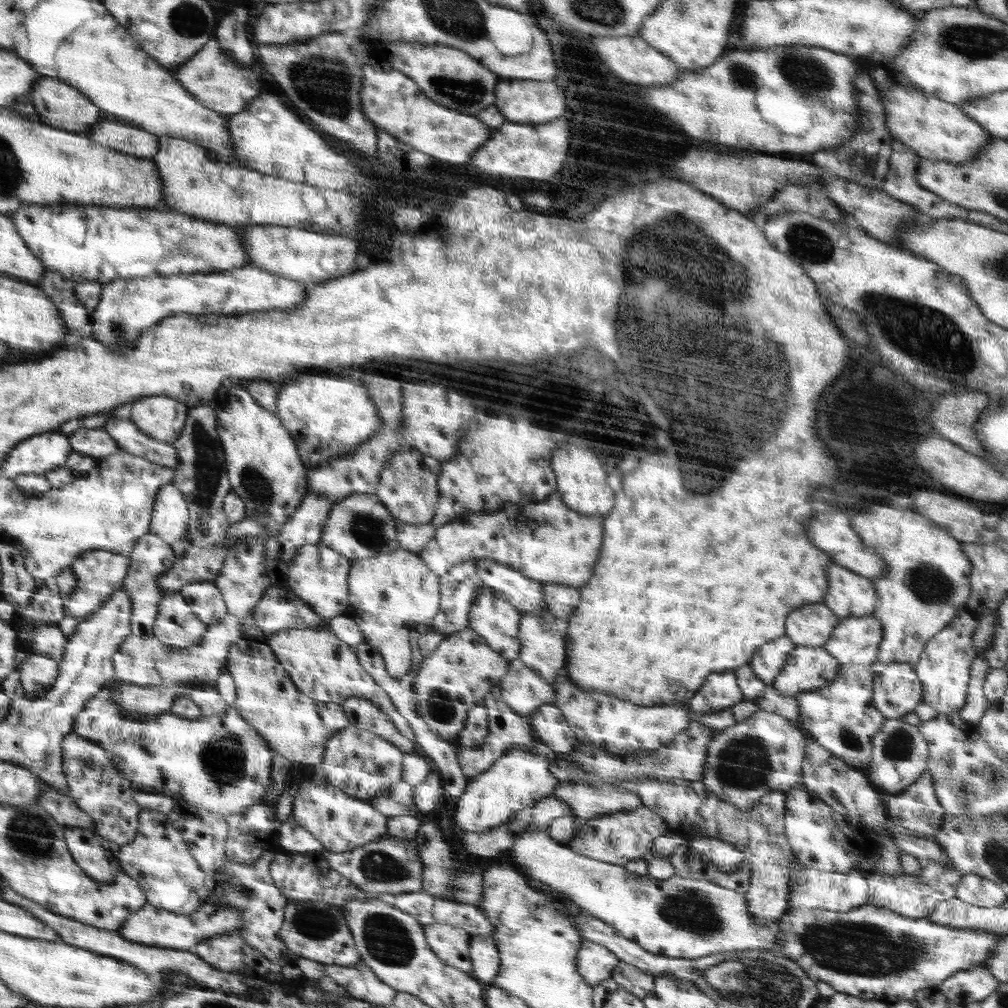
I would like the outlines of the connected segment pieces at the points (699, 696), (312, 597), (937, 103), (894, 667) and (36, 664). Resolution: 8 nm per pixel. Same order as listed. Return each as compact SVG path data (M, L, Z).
M724 671L710 674L686 707L694 714L712 714L743 701L738 679L733 672Z
M306 544L296 549L294 560L288 566L290 589L325 620L342 615L349 606L347 580L351 561L334 549L320 544Z
M895 83L881 96L879 94L879 97L885 110L885 125L891 138L899 140L908 148L915 150L919 157L929 161L962 164L977 157L983 146L995 138L966 116L959 105L950 104L920 90L909 89Z
M872 662L872 703L886 719L900 719L923 702L923 687L913 668L906 663Z
M32 654L30 658L26 658L18 670L25 696L30 698L47 696L49 689L57 681L58 672L59 662L48 656Z

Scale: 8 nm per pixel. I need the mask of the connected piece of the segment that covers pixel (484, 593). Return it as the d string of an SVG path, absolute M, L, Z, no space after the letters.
M482 587L473 598L468 627L476 631L476 634L483 635L492 650L499 651L504 659L511 662L519 659L519 652L522 648L522 643L519 641L519 624L521 620L520 610L512 602L508 602L504 594L490 587Z

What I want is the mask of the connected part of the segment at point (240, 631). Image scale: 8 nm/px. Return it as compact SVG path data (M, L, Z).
M230 614L224 617L218 624L207 625L207 632L203 634L203 641L198 646L182 648L182 650L160 642L160 639L156 638L153 634L141 637L132 634L119 646L118 652L114 654L114 678L118 679L118 681L137 686L176 687L178 685L201 683L205 686L215 687L222 667L227 664L231 645L243 637L244 634L245 630L239 618L236 615Z

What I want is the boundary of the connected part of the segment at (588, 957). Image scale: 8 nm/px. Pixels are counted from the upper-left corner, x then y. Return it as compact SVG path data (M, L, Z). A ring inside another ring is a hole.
M583 942L577 953L577 966L583 977L592 986L611 978L614 970L620 965L620 958L608 947L596 942Z

